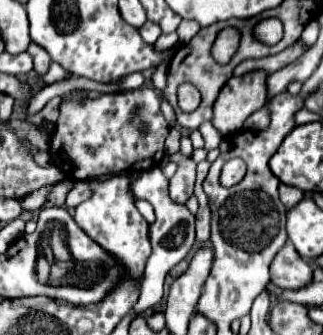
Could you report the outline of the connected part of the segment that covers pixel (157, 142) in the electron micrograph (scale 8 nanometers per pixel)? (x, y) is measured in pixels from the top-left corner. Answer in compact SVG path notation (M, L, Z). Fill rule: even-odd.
M141 87L133 91L113 93L113 95L99 95L99 97L87 97L83 101L61 101L61 113L55 123L55 129L51 133L51 159L53 163L63 169L71 179L85 181L99 175L115 173L115 171L147 171L161 163L165 155L165 137L169 135L169 125L161 113L161 99L155 89ZM141 123L149 125L149 133L141 133Z

